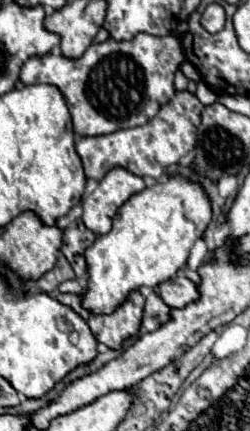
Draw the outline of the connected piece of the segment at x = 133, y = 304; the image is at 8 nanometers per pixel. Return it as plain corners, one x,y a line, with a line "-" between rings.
133,291
129,299
111,315
91,315
79,305
81,299
71,293
59,293
57,301
63,305
69,303
69,307
77,315
81,315
85,323
91,327
95,339
111,349
121,349
125,339
139,333
141,319
143,319
143,305
145,305
145,299
139,291

